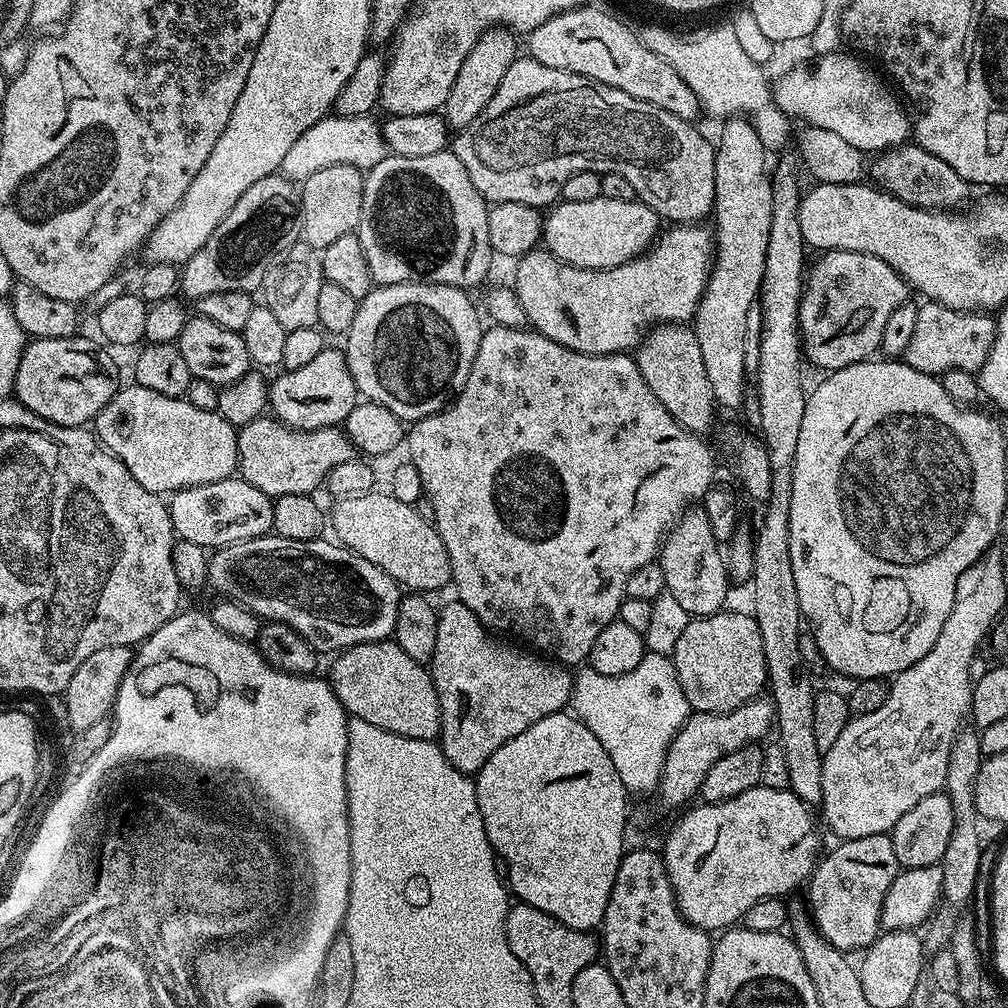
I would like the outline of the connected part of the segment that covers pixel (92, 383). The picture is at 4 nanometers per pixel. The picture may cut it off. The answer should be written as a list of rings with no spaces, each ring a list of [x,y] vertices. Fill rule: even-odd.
[[[83,334],[57,340],[33,339],[20,359],[15,399],[34,414],[63,428],[78,428],[95,421],[118,391],[112,360],[108,357],[109,349],[104,348],[87,340]]]

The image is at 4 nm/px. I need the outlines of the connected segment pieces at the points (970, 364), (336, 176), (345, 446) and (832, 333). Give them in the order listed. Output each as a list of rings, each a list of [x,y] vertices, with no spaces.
[[[931,302],[918,307],[918,323],[910,344],[906,346],[902,359],[914,370],[939,377],[950,369],[979,373],[990,354],[995,340],[997,321],[991,315],[979,312],[959,312],[957,308],[947,308]]]
[[[349,164],[326,166],[302,181],[300,188],[300,230],[303,243],[323,250],[342,238],[342,234],[356,232],[362,218],[362,194],[365,173]]]
[[[271,414],[254,418],[254,422],[244,425],[237,431],[236,441],[240,476],[271,498],[282,494],[315,493],[334,466],[342,466],[342,462],[350,462],[357,455],[347,432],[339,427],[302,430]]]
[[[828,250],[823,253],[824,256],[816,265],[809,267],[806,272],[806,279],[803,281],[803,292],[800,298],[800,315],[799,315],[799,337],[802,345],[802,356],[805,361],[808,360],[816,368],[824,368],[825,373],[836,372],[839,368],[845,368],[851,364],[857,364],[863,360],[875,357],[880,352],[880,343],[882,342],[882,330],[886,330],[886,321],[890,318],[890,314],[904,304],[910,295],[910,289],[906,281],[903,280],[898,273],[886,262],[882,262],[882,258],[874,258],[874,254],[866,254],[865,252],[851,252],[850,250],[838,250],[837,252]]]

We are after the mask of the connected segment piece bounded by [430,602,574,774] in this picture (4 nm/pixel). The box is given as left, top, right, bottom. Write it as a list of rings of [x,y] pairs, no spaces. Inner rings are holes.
[[[455,603],[439,609],[438,642],[434,642],[430,661],[440,703],[438,743],[458,771],[475,774],[498,746],[522,734],[526,726],[534,726],[543,716],[565,711],[572,698],[574,676],[565,665],[535,651],[495,640],[465,604]]]

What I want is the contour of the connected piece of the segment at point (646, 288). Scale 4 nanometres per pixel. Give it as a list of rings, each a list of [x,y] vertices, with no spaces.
[[[700,222],[677,224],[657,235],[643,256],[635,256],[616,268],[579,268],[559,260],[547,250],[533,250],[519,257],[514,287],[528,324],[546,338],[575,352],[608,356],[612,352],[627,353],[635,349],[648,329],[657,324],[688,322],[696,315],[696,307],[704,293],[714,255],[714,236]]]

